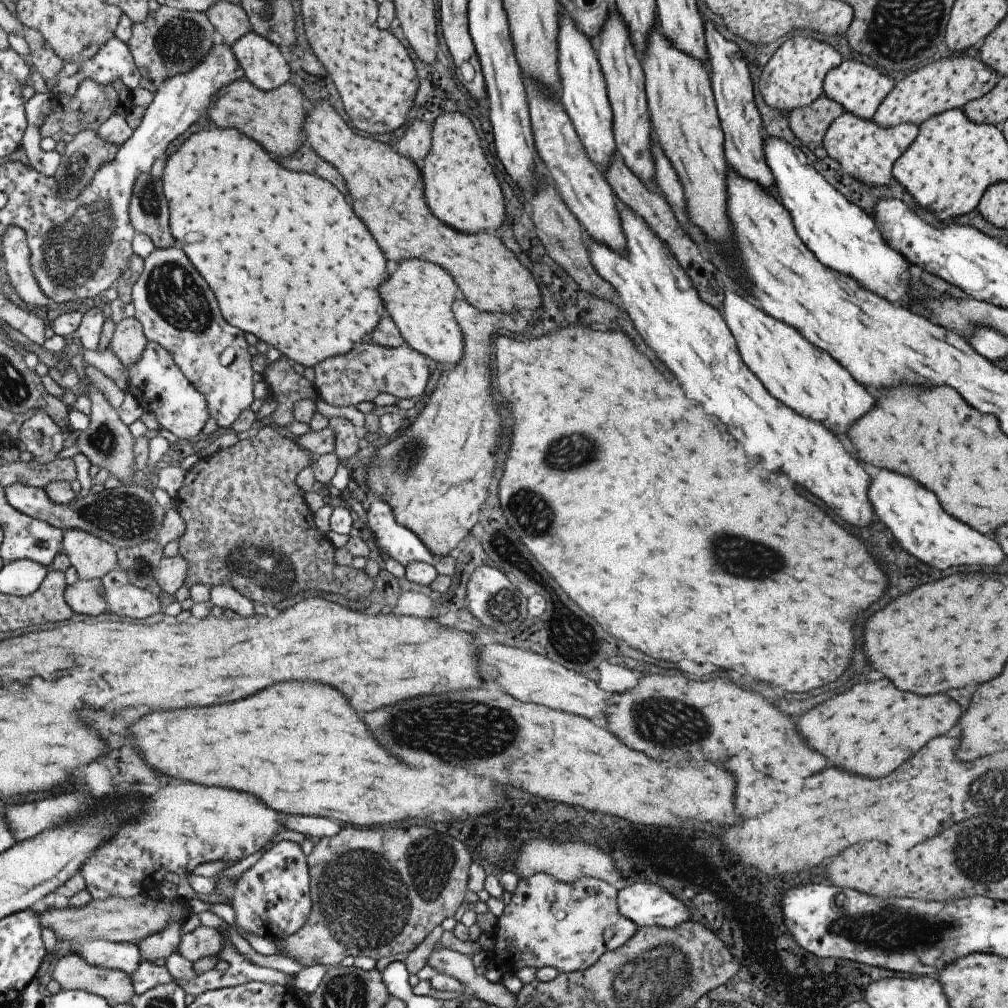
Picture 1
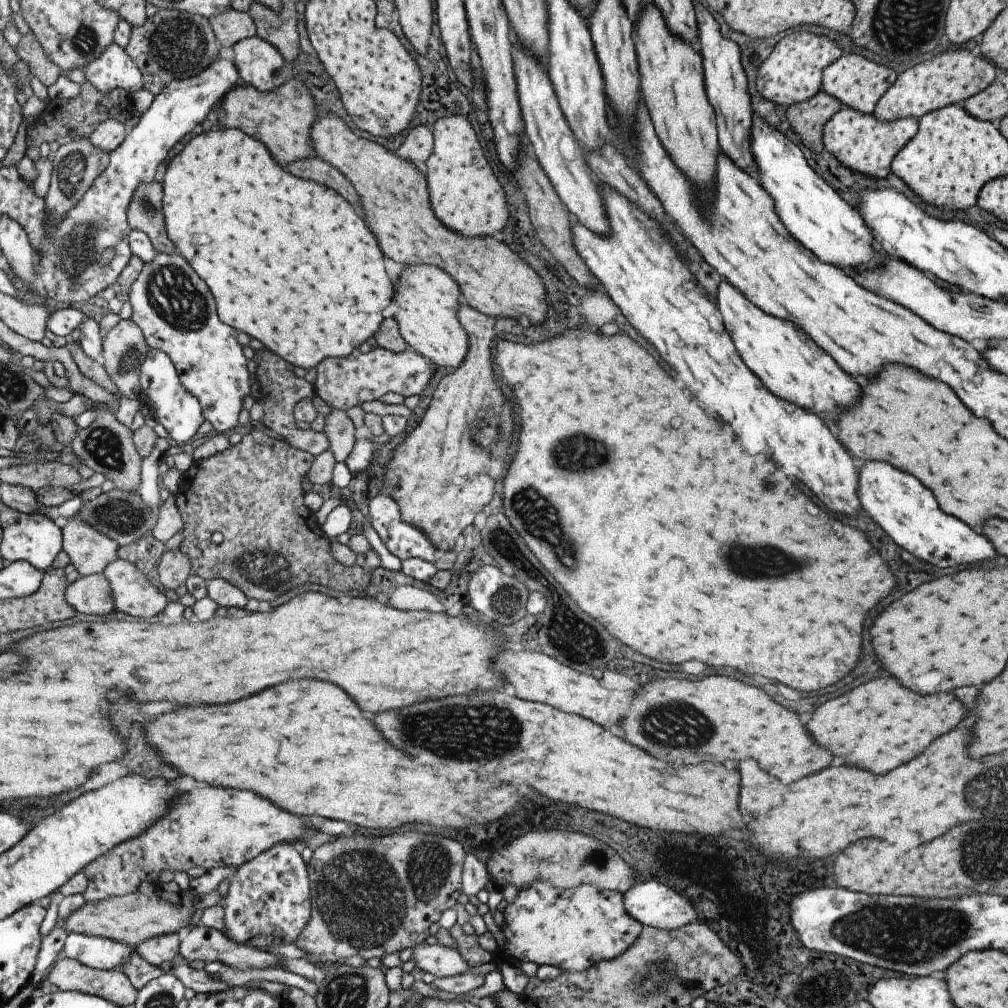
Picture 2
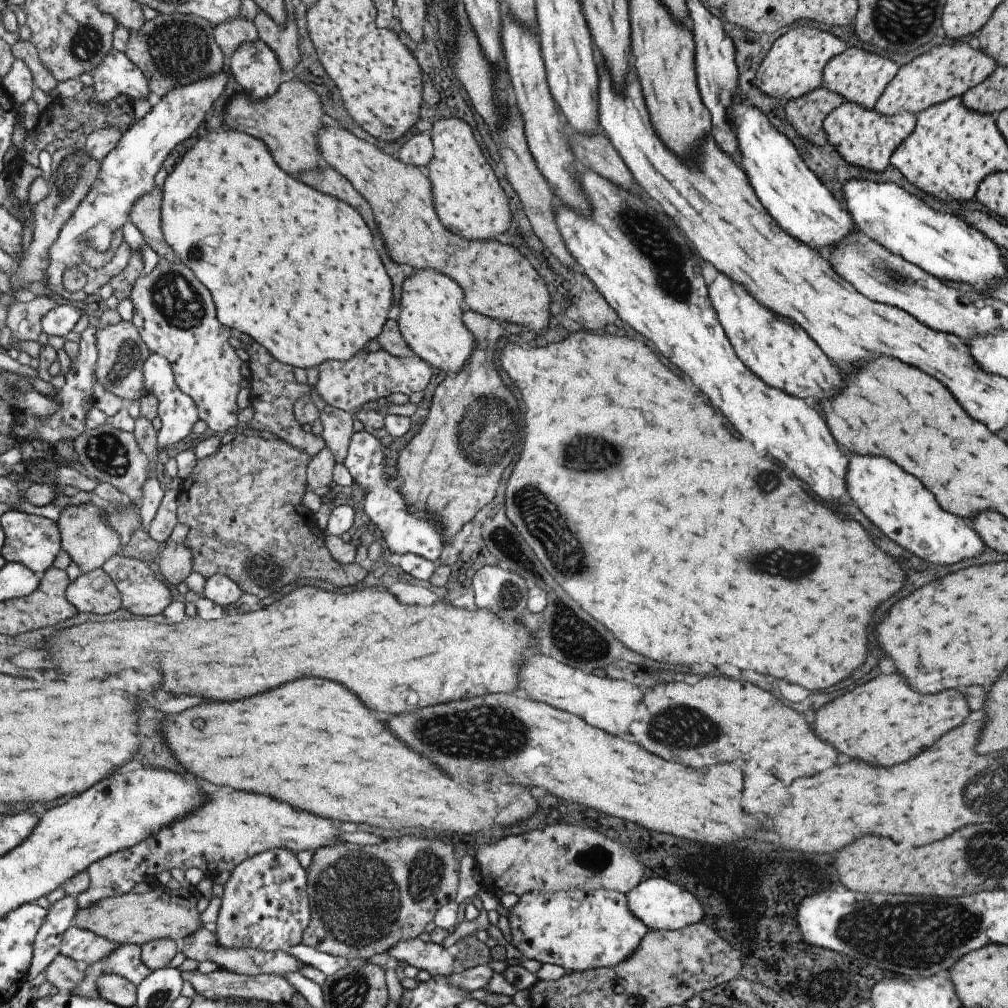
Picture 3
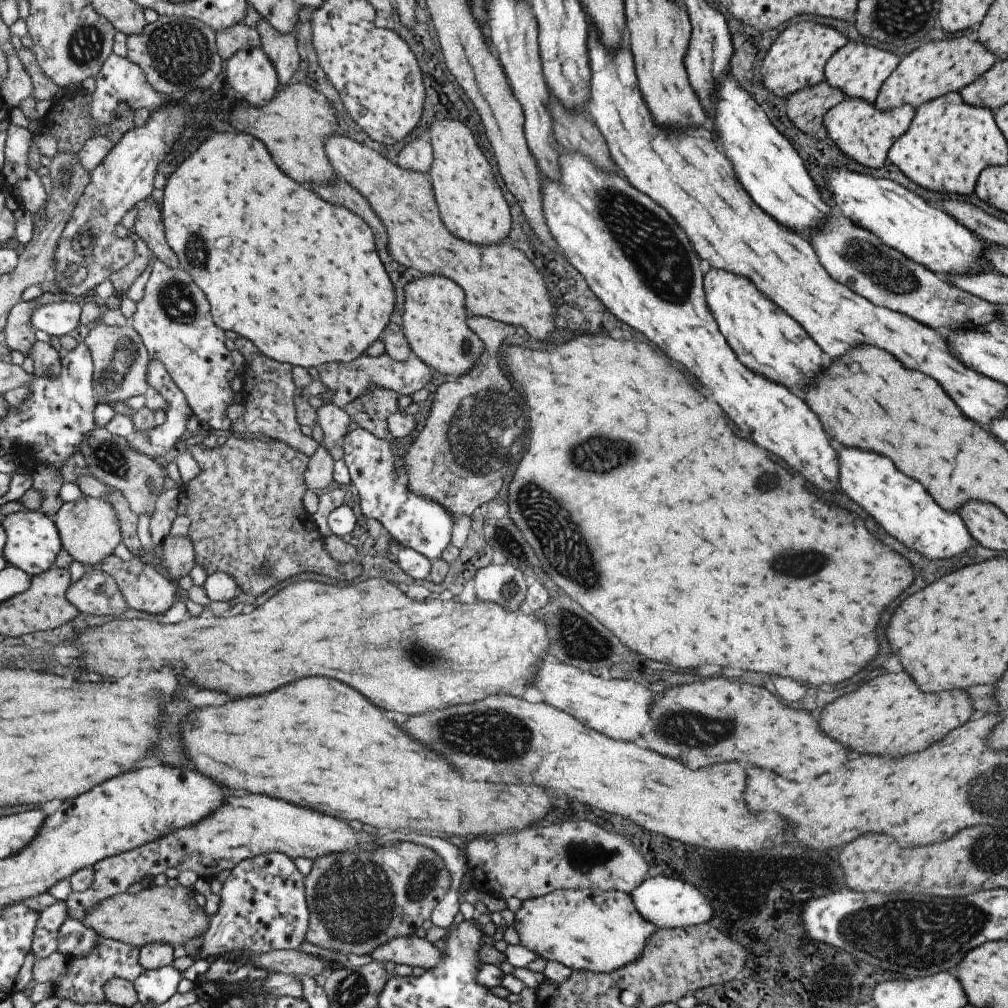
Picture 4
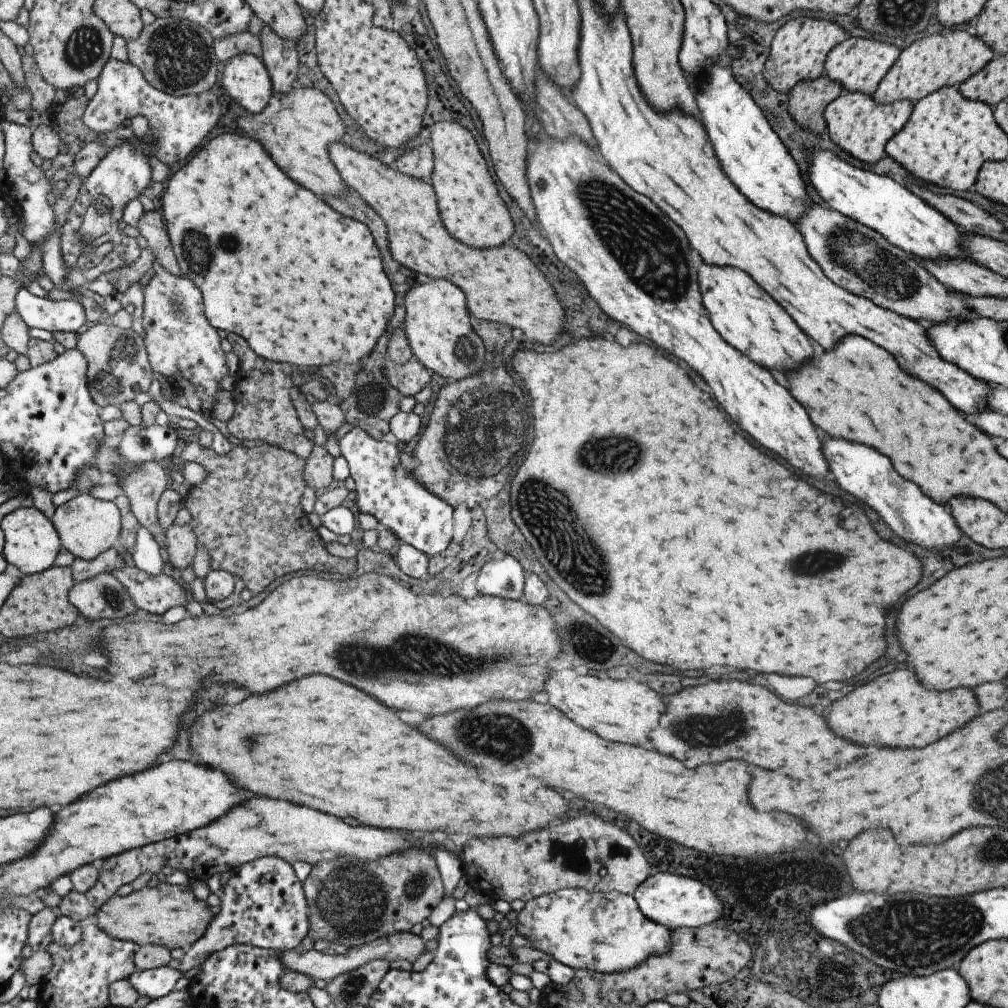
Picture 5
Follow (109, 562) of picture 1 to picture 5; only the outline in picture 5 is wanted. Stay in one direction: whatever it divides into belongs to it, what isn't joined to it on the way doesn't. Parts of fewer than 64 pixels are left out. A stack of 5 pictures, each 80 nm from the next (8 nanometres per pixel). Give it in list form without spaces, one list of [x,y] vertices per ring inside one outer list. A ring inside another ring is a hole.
[[[81,493],[56,506],[50,521],[57,531],[60,545],[74,557],[90,561],[117,545],[120,533],[120,512],[113,501],[104,501],[93,498],[89,493]]]

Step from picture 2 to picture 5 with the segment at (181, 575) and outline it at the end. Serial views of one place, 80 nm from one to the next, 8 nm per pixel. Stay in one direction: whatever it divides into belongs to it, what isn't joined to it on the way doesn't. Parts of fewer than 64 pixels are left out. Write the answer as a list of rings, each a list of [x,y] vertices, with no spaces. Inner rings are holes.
[[[171,525],[164,532],[163,553],[168,562],[178,572],[191,566],[196,553],[196,538],[187,525]]]

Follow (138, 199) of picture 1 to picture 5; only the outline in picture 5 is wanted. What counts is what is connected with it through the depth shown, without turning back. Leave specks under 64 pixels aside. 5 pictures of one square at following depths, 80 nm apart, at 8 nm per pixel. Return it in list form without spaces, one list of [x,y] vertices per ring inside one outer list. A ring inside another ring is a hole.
[[[154,209],[143,211],[135,227],[140,234],[139,241],[153,253],[154,260],[167,272],[179,275],[180,270],[177,259],[173,254],[162,216]]]

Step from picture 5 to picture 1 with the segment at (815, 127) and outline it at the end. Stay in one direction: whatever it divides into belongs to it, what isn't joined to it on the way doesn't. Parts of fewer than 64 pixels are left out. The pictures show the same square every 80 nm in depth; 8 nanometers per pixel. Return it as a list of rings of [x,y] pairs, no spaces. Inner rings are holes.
[[[825,95],[819,96],[806,107],[793,109],[788,112],[788,127],[795,138],[800,140],[802,148],[809,148],[817,158],[825,158],[826,152],[822,145],[822,138],[833,119],[845,112],[842,106],[829,100]]]

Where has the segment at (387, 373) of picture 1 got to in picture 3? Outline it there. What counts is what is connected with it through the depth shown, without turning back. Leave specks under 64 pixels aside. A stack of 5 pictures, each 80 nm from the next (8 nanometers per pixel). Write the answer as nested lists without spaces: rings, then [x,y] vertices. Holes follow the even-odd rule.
[[[381,348],[368,352],[357,351],[346,361],[323,361],[317,370],[317,394],[330,407],[347,412],[353,412],[365,403],[382,400],[391,393],[408,396],[413,392],[426,390],[431,378],[431,367],[415,353],[394,357]]]

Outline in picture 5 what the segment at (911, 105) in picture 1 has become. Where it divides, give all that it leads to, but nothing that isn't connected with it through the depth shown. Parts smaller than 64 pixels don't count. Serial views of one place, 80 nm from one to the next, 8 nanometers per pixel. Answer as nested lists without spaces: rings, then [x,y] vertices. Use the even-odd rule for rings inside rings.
[[[952,30],[948,34],[927,34],[923,38],[913,41],[906,48],[900,50],[897,60],[892,64],[892,67],[885,73],[885,76],[880,80],[875,92],[872,94],[872,99],[880,105],[888,105],[895,101],[908,100],[915,104],[919,99],[922,99],[928,94],[934,93],[943,87],[956,87],[961,84],[966,78],[973,76],[979,72],[987,62],[993,59],[994,52],[975,35],[970,36],[963,30]]]

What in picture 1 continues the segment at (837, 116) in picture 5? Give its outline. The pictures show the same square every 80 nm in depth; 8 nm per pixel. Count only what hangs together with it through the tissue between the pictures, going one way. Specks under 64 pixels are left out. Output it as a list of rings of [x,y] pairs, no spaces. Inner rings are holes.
[[[843,112],[830,122],[823,135],[822,145],[826,156],[836,160],[845,174],[871,187],[883,186],[891,180],[893,163],[907,150],[917,133],[918,126],[911,123],[899,123],[897,126],[884,129],[872,120]]]

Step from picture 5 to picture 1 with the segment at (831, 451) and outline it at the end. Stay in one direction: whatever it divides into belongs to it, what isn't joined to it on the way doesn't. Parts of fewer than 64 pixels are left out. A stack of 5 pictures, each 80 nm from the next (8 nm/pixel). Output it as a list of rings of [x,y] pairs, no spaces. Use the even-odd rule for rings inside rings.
[[[879,470],[877,476],[870,479],[868,501],[872,504],[874,516],[885,524],[885,528],[895,536],[901,548],[913,558],[937,570],[959,566],[999,566],[1005,558],[995,540],[981,536],[967,524],[945,514],[933,492],[921,488],[911,478]]]

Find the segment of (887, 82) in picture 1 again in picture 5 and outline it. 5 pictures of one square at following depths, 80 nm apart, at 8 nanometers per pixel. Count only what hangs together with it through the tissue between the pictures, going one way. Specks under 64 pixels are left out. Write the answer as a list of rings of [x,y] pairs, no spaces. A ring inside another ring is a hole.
[[[849,37],[833,47],[824,60],[825,76],[835,83],[839,83],[843,91],[849,93],[863,93],[871,97],[880,80],[897,60],[900,50],[894,46],[856,37]]]

